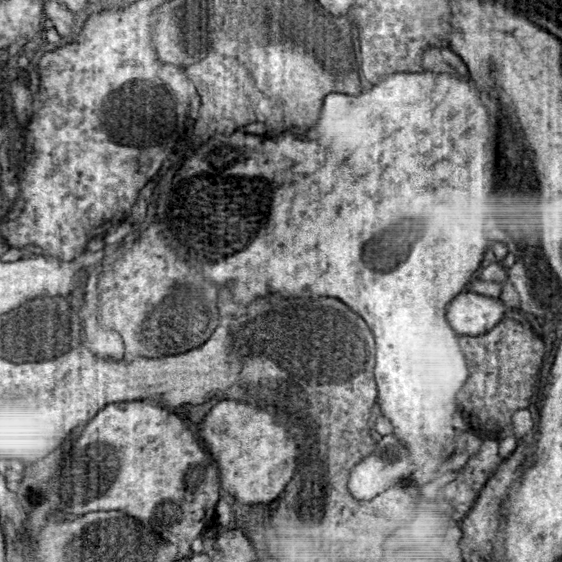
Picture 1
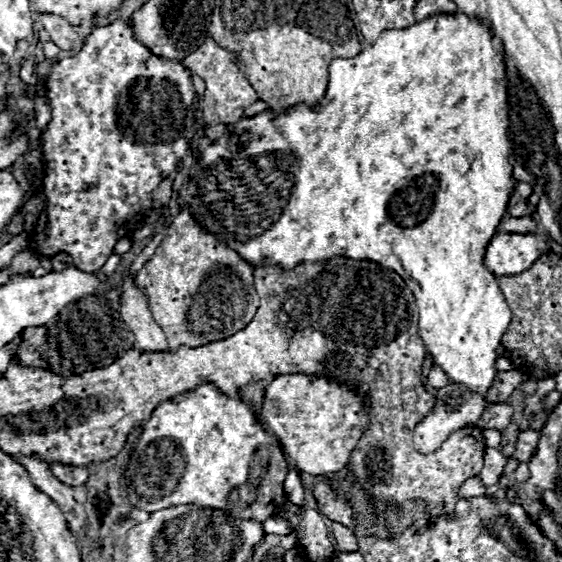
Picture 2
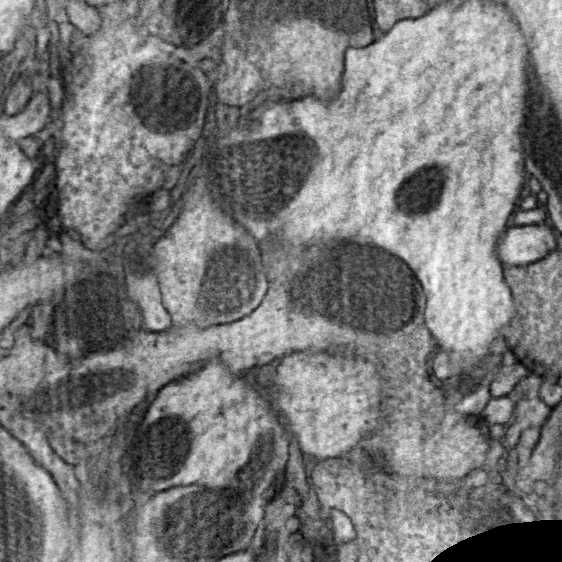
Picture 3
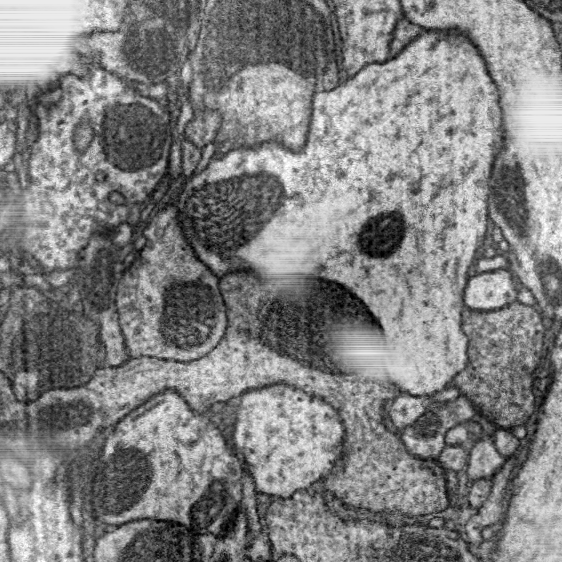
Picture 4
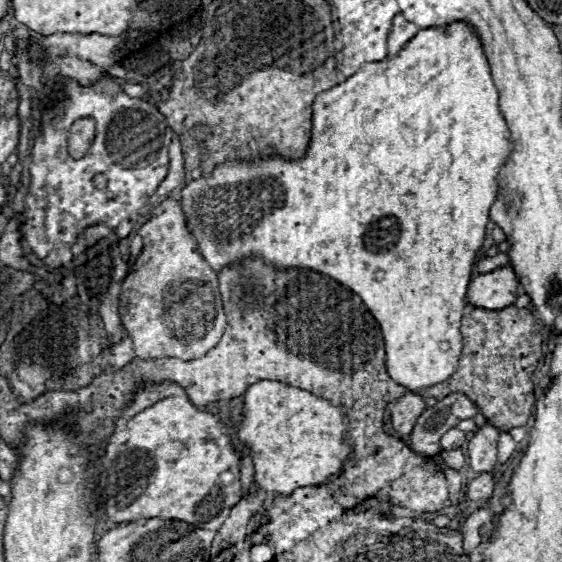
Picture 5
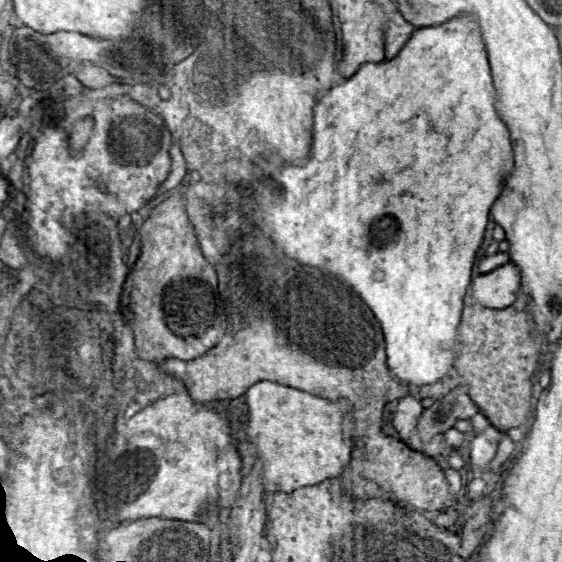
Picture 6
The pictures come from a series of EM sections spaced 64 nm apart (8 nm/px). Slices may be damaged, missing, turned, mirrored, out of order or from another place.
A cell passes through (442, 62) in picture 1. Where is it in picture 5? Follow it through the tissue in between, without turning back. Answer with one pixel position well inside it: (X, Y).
(401, 34)

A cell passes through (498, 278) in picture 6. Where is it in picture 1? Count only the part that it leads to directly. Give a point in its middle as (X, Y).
(470, 315)

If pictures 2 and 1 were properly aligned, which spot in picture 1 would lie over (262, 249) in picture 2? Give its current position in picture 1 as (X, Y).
(231, 270)

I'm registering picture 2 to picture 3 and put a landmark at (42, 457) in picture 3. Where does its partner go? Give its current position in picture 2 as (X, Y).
(41, 479)

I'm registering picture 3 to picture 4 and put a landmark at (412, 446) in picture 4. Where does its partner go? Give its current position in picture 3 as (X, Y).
(457, 400)

